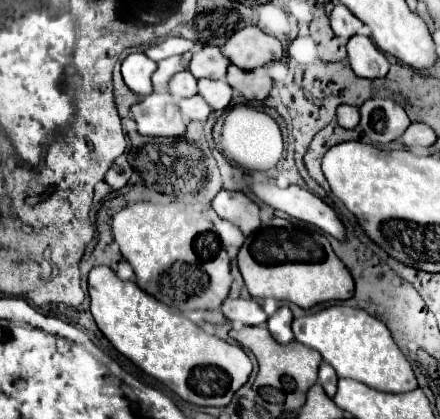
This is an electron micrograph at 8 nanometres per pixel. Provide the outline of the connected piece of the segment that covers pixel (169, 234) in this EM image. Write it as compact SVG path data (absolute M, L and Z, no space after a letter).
M134 203L114 215L112 231L124 259L134 269L138 287L172 307L174 311L218 309L228 297L228 287L232 283L230 261L220 243L220 237L216 235L214 225L202 217L202 211L198 207L186 203Z

